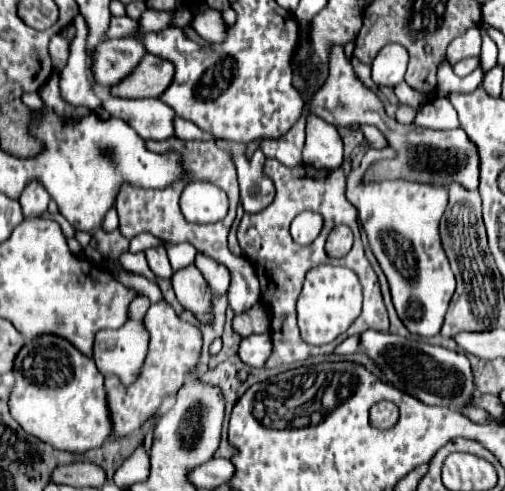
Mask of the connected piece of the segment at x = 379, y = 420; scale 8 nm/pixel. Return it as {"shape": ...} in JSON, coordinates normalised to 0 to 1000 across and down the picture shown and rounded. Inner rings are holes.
{"shape":[[[752,817],[733,833],[733,857],[750,874],[778,870],[788,857],[788,849],[788,829],[770,817]]]}

